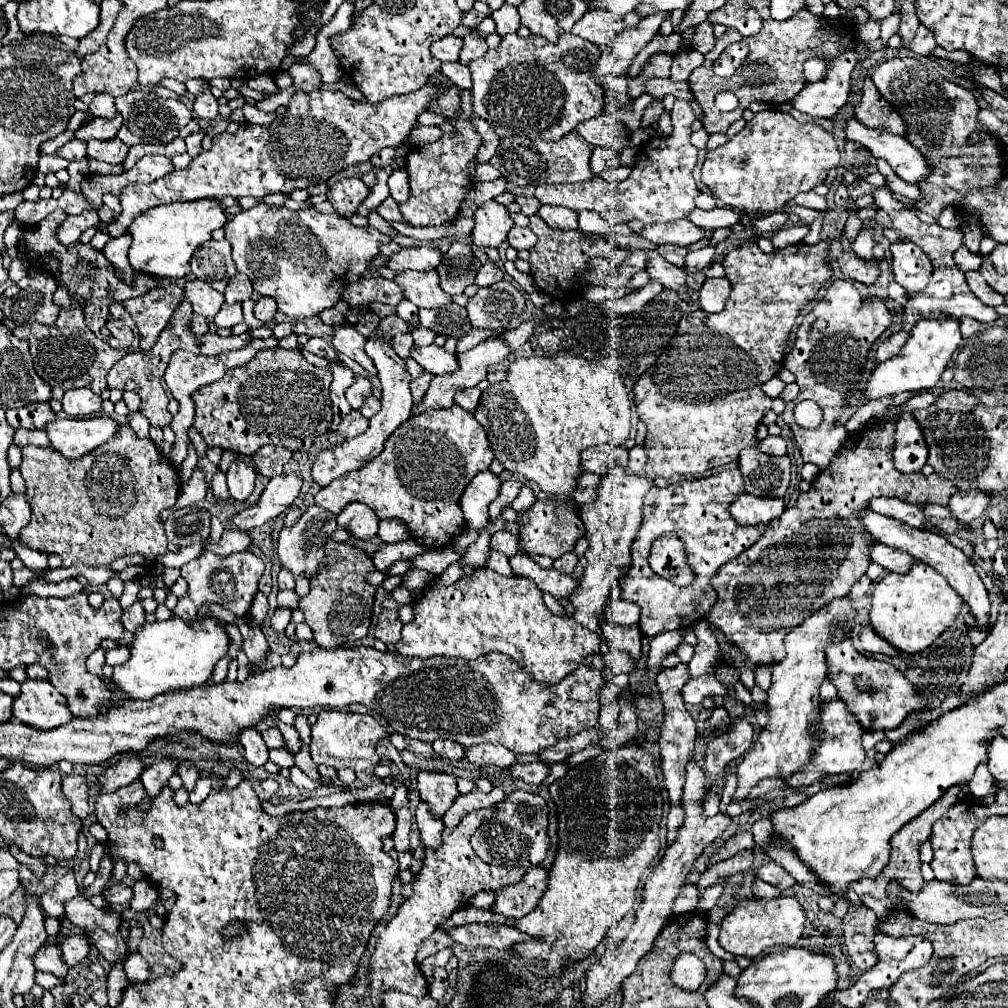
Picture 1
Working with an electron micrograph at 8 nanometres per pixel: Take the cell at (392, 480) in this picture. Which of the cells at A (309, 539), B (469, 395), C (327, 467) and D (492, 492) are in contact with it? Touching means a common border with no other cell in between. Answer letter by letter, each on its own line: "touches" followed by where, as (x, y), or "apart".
A: touches (326, 509)
B: touches (464, 408)
C: touches (372, 458)
D: touches (463, 492)

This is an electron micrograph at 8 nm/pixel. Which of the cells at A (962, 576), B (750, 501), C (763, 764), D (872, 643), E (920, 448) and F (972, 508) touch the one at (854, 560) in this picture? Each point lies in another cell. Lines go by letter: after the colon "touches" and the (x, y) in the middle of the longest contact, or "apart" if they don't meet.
A: touches (864, 526)
B: touches (779, 517)
C: touches (799, 624)
D: apart
E: touches (892, 452)
F: touches (951, 497)

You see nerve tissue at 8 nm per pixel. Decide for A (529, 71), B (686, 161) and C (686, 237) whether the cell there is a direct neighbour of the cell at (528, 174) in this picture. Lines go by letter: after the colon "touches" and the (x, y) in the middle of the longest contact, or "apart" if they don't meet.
A: touches (538, 138)
B: touches (565, 182)
C: apart

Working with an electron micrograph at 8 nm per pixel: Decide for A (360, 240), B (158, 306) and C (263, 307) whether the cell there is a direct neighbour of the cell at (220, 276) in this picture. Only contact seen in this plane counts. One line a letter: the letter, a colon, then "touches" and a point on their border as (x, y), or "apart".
A: touches (231, 253)
B: apart
C: apart

